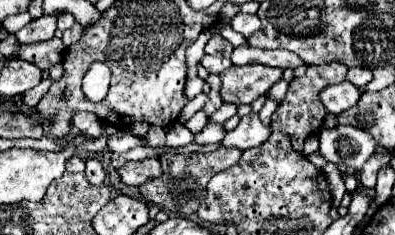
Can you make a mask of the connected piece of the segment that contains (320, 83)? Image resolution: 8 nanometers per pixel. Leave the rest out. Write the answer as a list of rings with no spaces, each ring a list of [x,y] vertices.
[[[327,64],[327,66],[309,66],[305,76],[301,78],[293,78],[293,82],[289,84],[289,92],[283,98],[283,102],[279,104],[279,108],[275,110],[273,118],[271,118],[271,130],[273,132],[287,132],[291,136],[291,144],[297,152],[303,150],[303,142],[307,136],[319,132],[321,124],[325,122],[327,110],[319,100],[319,92],[331,84],[339,84],[343,82],[347,76],[347,68],[345,64]]]

